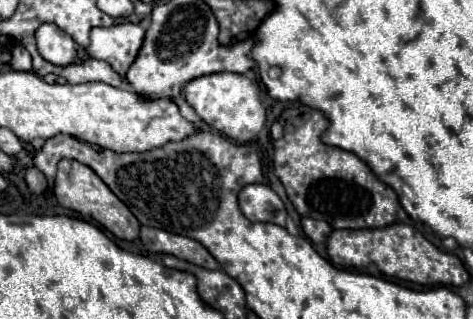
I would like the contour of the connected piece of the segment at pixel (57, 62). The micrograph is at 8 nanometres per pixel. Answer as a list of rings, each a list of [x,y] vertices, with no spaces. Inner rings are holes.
[[[42,24],[36,30],[36,46],[44,60],[54,66],[70,66],[76,62],[76,42],[54,24]]]

